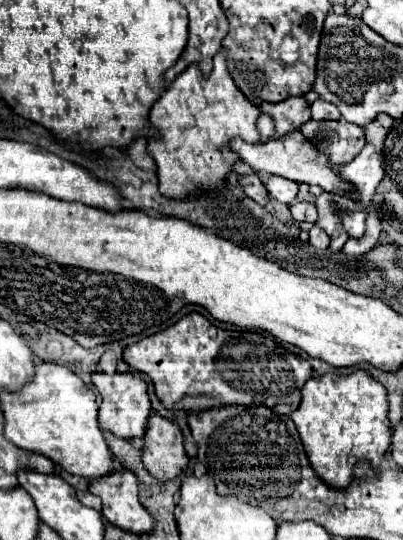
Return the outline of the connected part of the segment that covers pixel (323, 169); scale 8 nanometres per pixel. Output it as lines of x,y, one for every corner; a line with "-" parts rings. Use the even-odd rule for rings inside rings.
298,130
292,134
286,134
282,138
268,140
264,144
248,144
248,142
236,138
236,140
232,140
232,150
240,156
240,160
248,162
254,168
254,172
284,176
284,178
300,182
300,184
316,184
316,186
324,188
326,192
348,196
352,200
356,198
356,188
352,188
352,184
340,176
338,168
330,166
328,154
314,148

